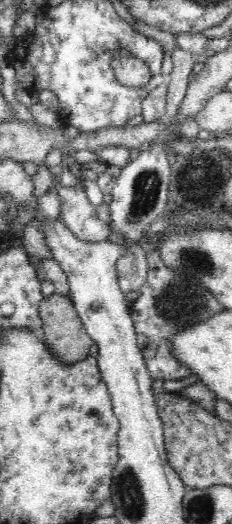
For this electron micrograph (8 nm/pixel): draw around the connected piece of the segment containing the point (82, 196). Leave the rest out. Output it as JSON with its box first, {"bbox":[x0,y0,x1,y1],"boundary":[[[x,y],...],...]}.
{"bbox":[58,186,109,243],"boundary":[[[58,186],[59,200],[62,202],[61,214],[68,229],[80,240],[95,243],[108,241],[109,226],[98,218],[96,208],[91,204],[84,186]]]}

